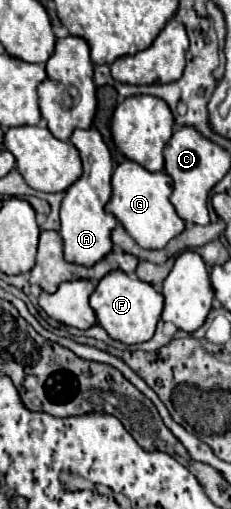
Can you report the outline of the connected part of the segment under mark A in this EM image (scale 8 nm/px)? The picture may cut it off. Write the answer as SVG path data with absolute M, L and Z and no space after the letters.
M96 128L74 132L70 142L80 152L84 172L64 194L62 208L60 208L60 220L62 220L60 236L64 238L66 260L74 264L82 264L82 266L94 266L98 260L102 260L102 256L106 256L112 250L110 232L118 224L112 214L104 212L104 206L112 194L112 186L110 186L112 158L110 158L108 146L102 140L102 134Z

